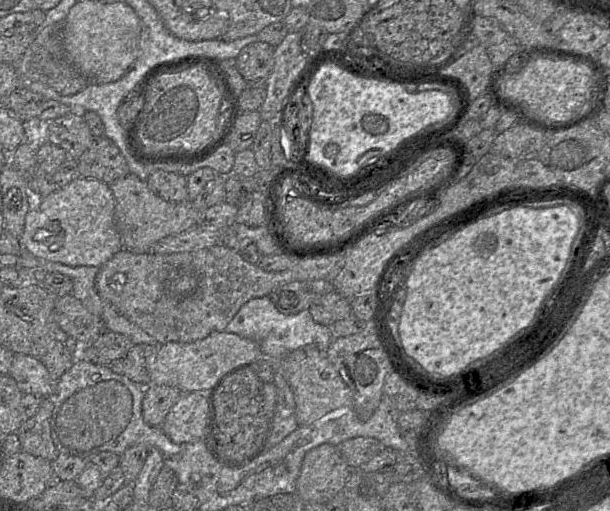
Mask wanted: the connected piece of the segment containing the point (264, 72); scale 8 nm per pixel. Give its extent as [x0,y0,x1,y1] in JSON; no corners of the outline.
[236,41,274,81]

